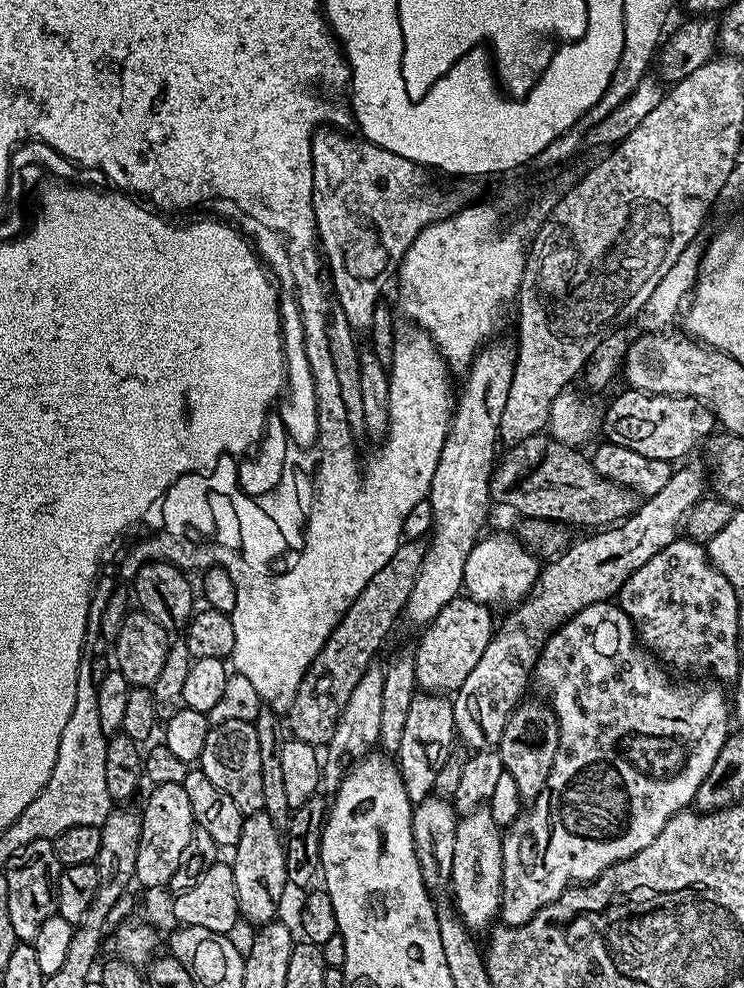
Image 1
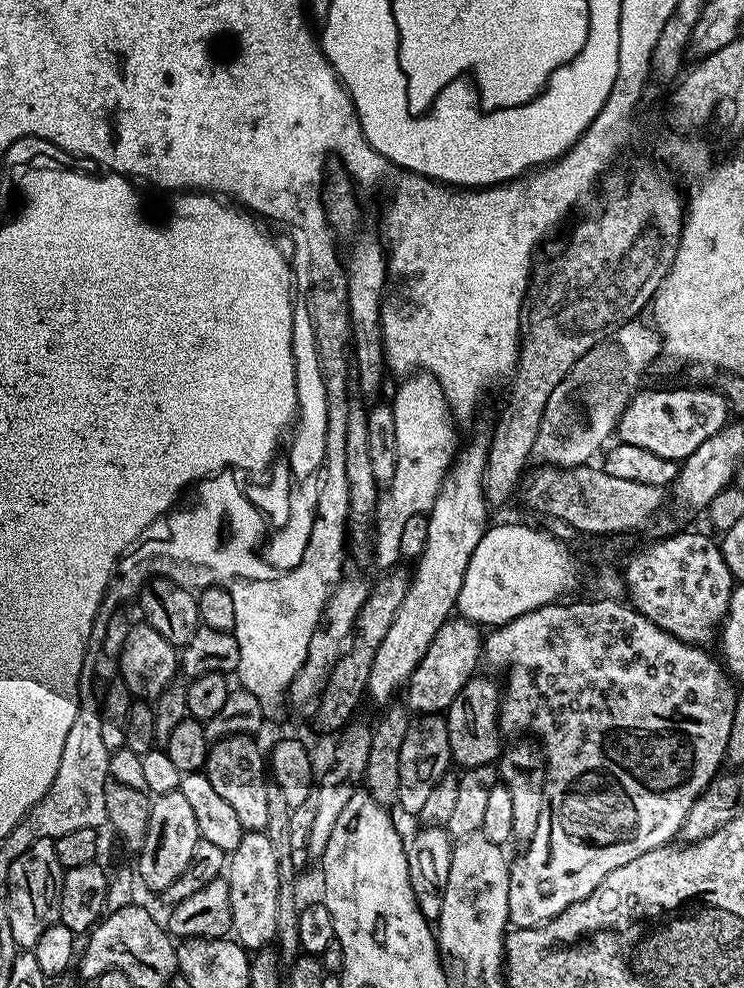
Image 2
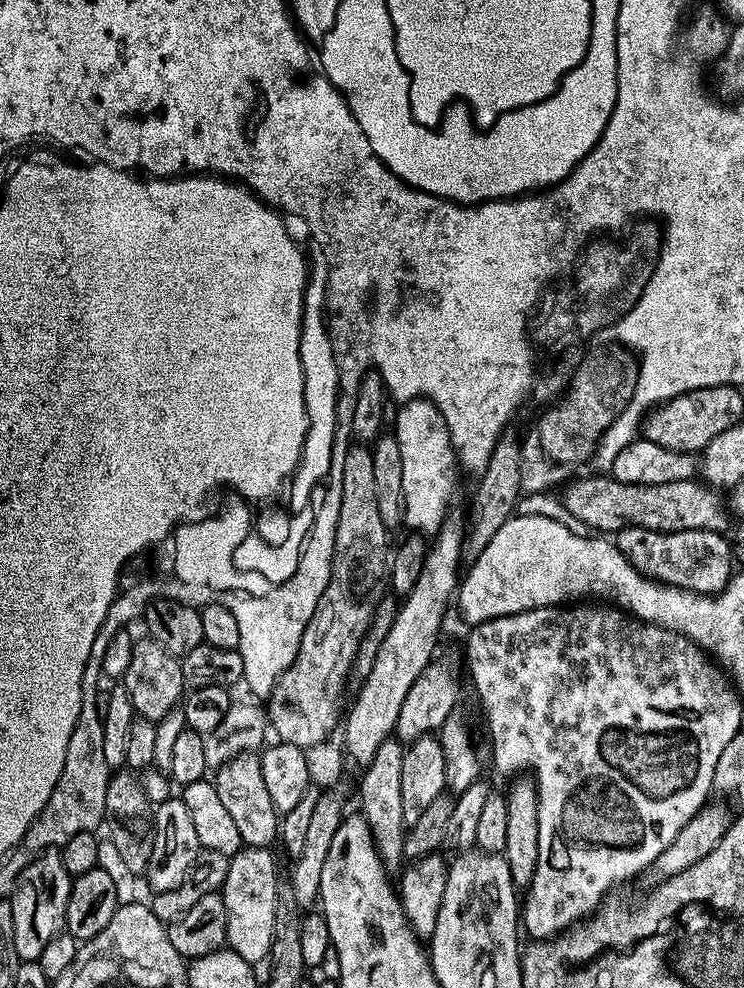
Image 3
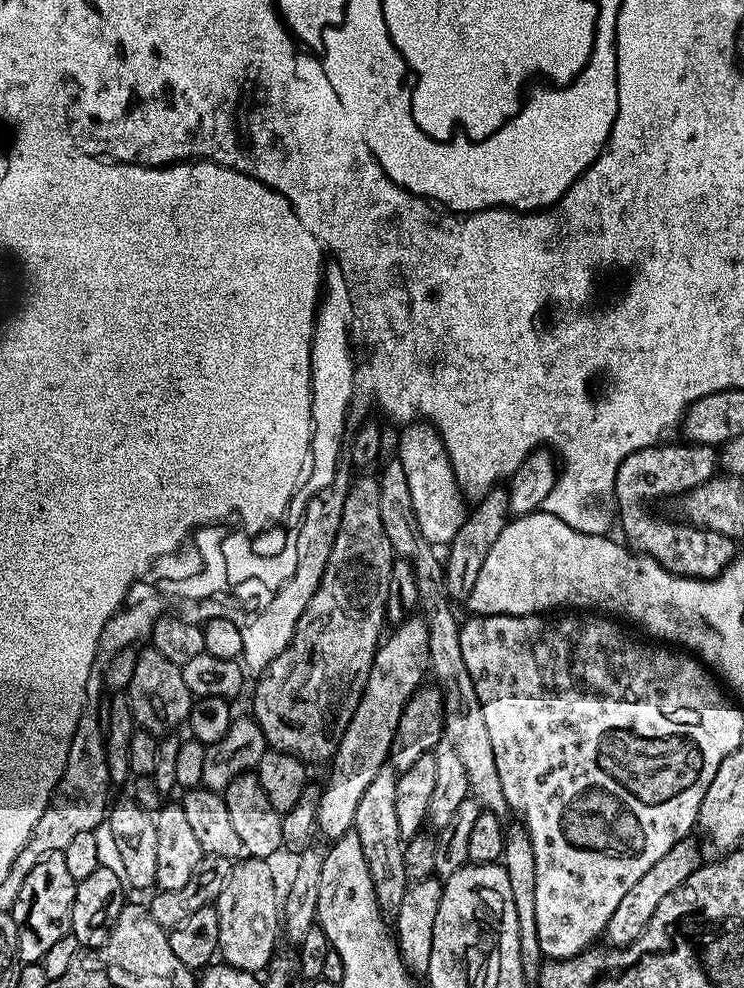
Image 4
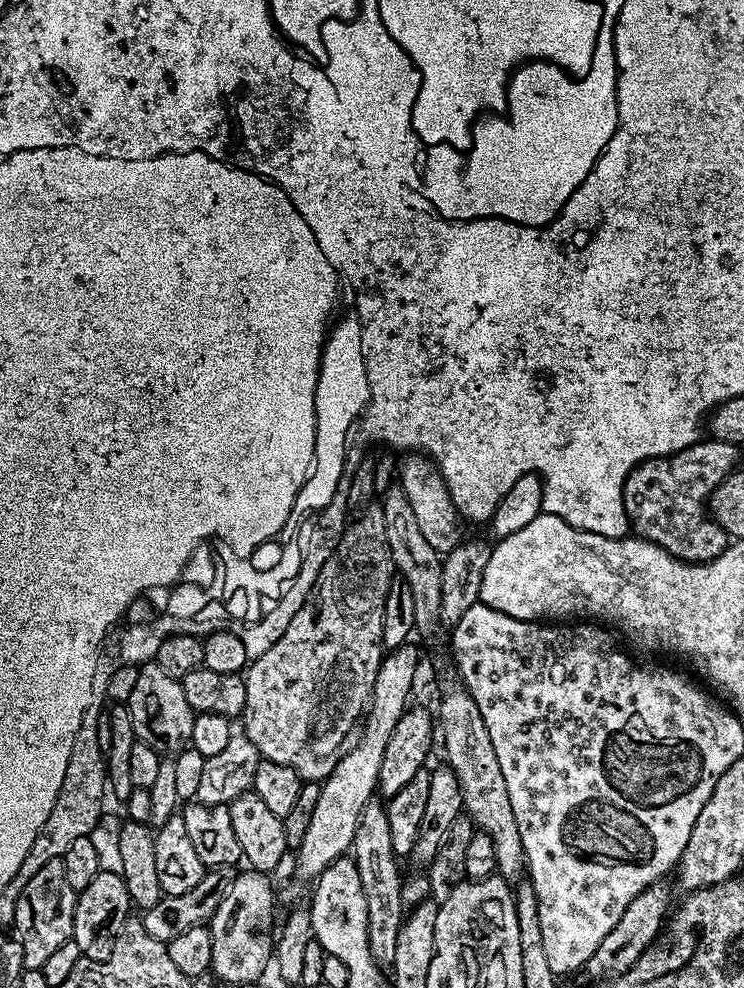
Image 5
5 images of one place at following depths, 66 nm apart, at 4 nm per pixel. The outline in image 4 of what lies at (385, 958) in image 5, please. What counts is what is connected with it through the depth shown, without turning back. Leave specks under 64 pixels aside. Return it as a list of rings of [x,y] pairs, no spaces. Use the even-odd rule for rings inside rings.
[[[391,766],[378,770],[378,774],[374,774],[374,782],[366,786],[366,794],[362,794],[362,802],[358,802],[358,810],[354,814],[354,830],[358,834],[358,842],[362,842],[362,854],[366,854],[370,882],[374,884],[381,913],[388,918],[395,917],[398,906],[402,906],[402,894],[406,894],[409,886],[403,861],[406,841],[400,836],[398,813],[394,806],[394,802],[398,802],[397,775]]]

